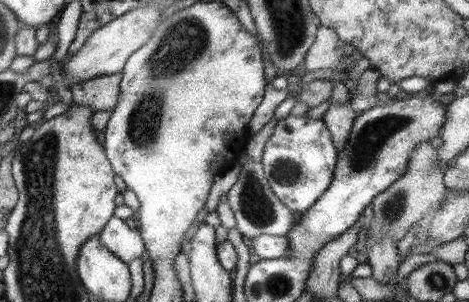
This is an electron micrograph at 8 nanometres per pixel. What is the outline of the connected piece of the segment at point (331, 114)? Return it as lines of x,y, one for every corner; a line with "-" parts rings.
349,103
327,107
321,120
325,123
335,150
343,150
355,114

